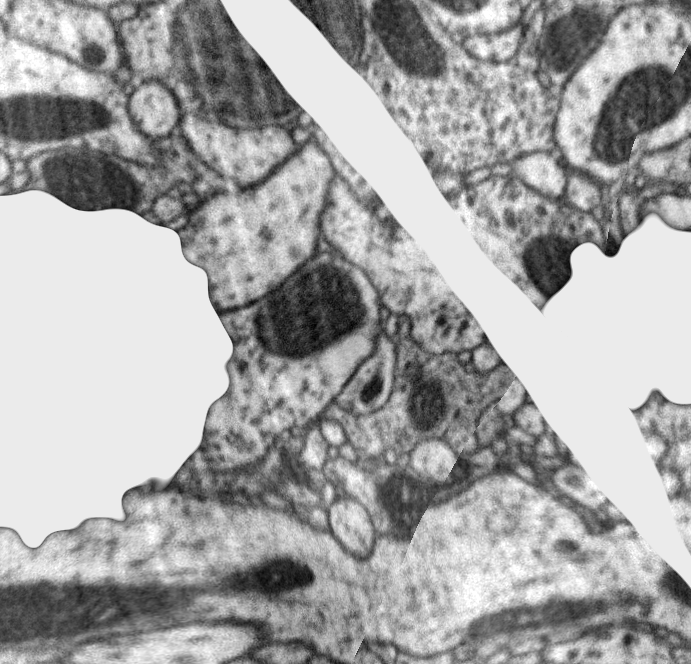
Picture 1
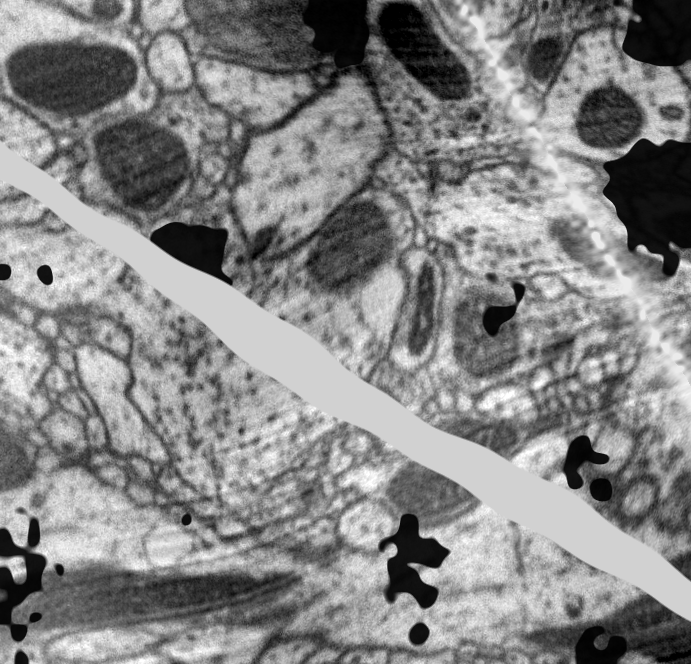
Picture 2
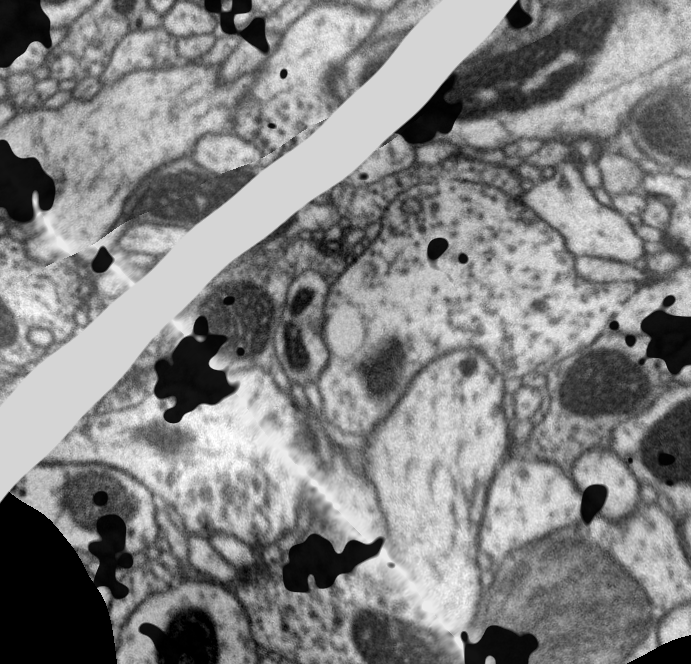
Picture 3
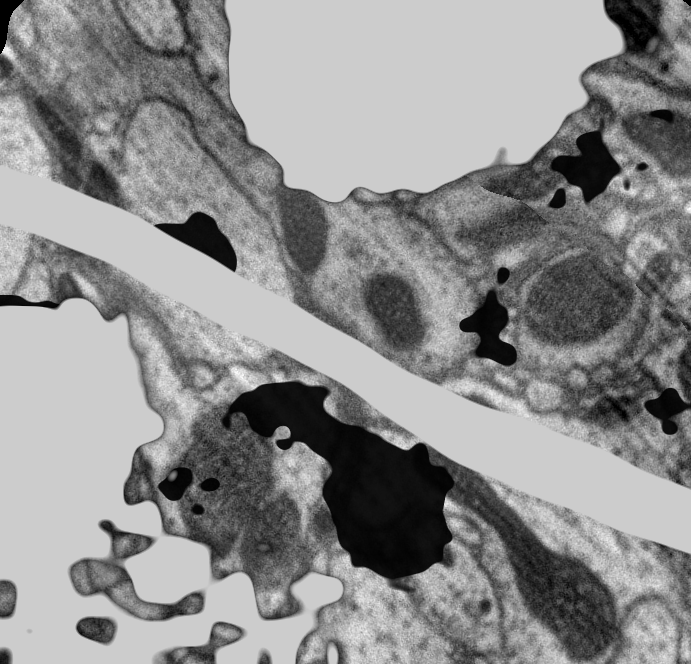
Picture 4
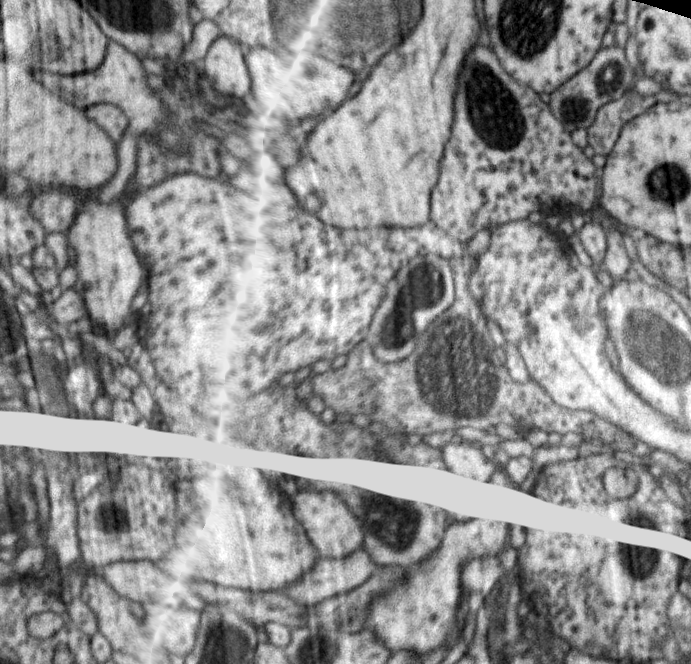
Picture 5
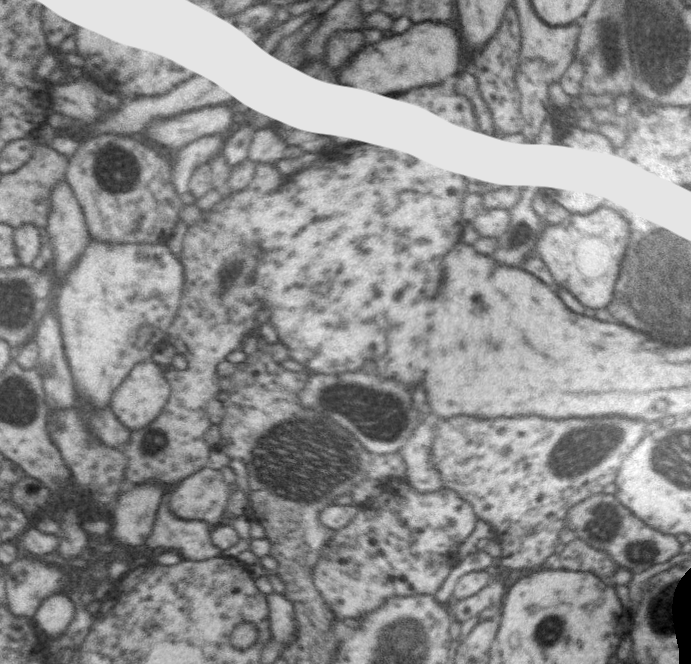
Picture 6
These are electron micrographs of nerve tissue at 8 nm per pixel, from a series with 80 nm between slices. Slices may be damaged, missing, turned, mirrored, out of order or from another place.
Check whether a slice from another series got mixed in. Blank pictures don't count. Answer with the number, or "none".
4

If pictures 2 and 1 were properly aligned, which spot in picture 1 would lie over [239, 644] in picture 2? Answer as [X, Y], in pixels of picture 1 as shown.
[255, 632]

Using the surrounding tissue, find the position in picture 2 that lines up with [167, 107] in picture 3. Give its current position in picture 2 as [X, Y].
[405, 599]

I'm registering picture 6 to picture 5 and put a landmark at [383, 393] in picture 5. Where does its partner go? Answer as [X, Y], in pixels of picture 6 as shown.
[256, 407]

